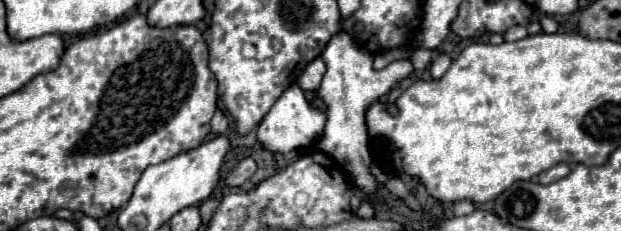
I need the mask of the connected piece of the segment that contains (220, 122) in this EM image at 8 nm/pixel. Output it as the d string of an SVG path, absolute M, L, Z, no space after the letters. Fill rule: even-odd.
M218 109L216 113L214 113L214 117L212 117L212 131L216 133L216 135L222 135L224 131L226 131L226 127L228 127L228 121L226 121L226 115Z

